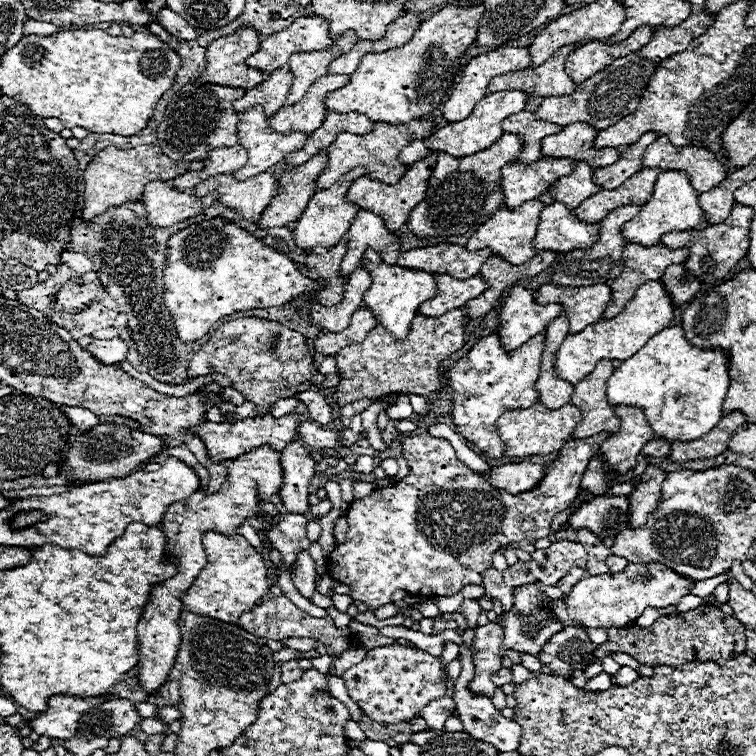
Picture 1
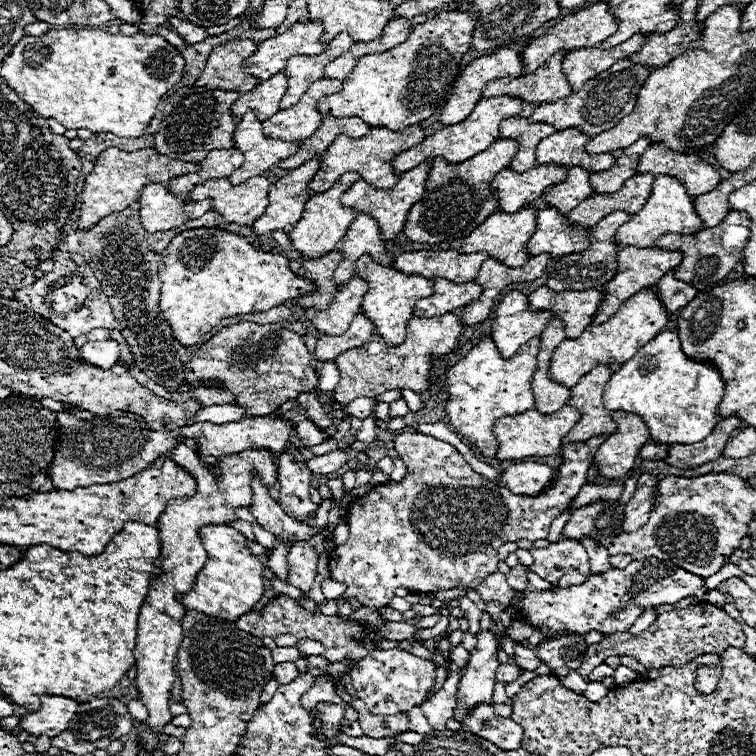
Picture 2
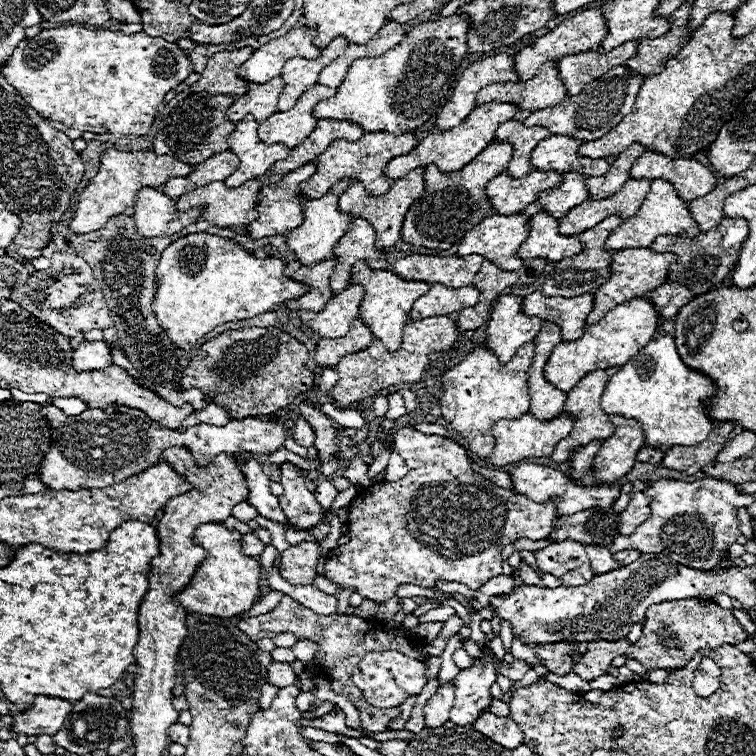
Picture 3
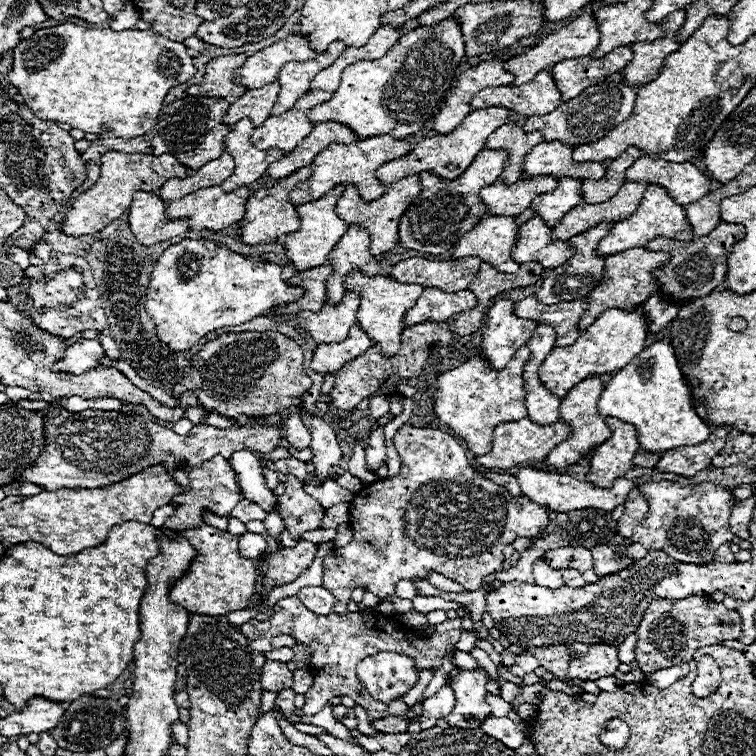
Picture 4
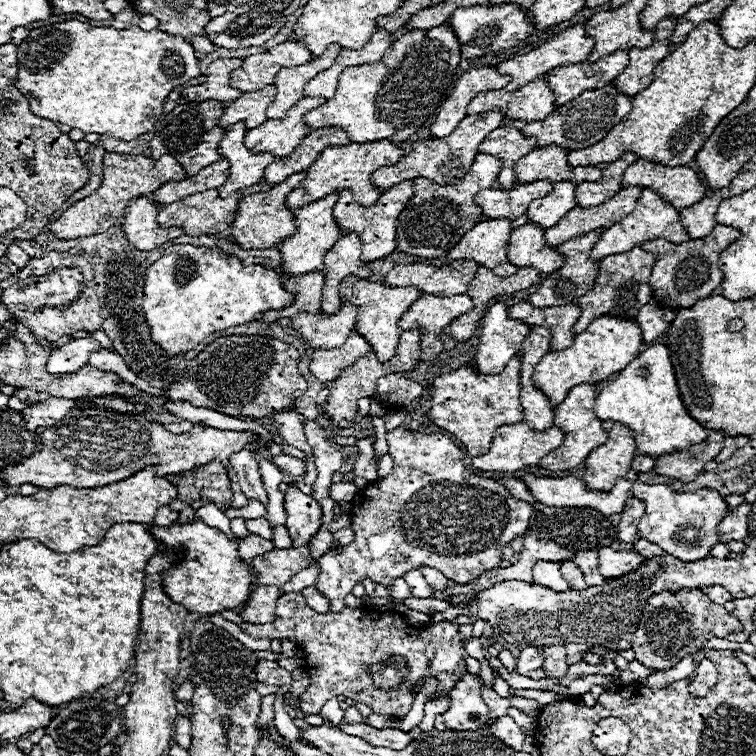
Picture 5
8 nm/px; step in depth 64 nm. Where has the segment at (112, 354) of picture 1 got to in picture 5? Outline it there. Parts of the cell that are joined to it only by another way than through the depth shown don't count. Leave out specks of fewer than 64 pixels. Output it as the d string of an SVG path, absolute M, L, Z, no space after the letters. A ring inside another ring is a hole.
M78 338L78 340L70 340L68 344L64 344L62 348L56 348L48 362L46 362L46 370L50 374L68 374L68 372L76 372L80 366L88 364L88 356L92 350L98 350L100 344L92 338Z

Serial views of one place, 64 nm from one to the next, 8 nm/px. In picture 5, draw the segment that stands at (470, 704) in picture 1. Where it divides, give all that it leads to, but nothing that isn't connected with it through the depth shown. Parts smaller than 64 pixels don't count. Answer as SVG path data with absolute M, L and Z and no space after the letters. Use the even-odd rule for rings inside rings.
M502 716L496 720L496 724L490 726L492 734L502 740L506 746L510 746L512 750L522 750L522 744L524 744L524 738L526 734L518 728L518 724L510 718L510 716Z

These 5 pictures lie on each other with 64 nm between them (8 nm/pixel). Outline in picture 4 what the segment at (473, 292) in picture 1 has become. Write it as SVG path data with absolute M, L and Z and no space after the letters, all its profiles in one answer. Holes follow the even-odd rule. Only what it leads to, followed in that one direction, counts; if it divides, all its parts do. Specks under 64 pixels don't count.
M426 288L424 294L416 300L416 306L412 306L412 310L408 310L404 316L404 324L414 326L420 322L448 322L454 314L460 314L474 306L476 296L470 290L446 294L434 288Z

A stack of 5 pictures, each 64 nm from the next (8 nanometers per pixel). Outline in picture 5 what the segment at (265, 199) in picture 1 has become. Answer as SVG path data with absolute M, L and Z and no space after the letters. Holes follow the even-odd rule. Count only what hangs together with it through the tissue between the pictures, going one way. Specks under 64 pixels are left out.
M218 190L200 192L162 208L156 222L164 228L178 226L186 236L218 234L236 218L240 198L240 192L226 198L220 198Z

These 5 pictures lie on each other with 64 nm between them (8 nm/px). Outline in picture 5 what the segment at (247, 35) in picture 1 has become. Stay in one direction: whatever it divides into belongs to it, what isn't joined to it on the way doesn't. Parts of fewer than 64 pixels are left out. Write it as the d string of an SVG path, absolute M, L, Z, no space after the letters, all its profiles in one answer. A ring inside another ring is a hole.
M222 58L208 66L206 82L202 86L190 86L182 92L182 98L188 102L204 102L204 100L218 100L218 102L234 102L240 98L240 90L232 90L228 86L230 72L242 66L240 58Z

